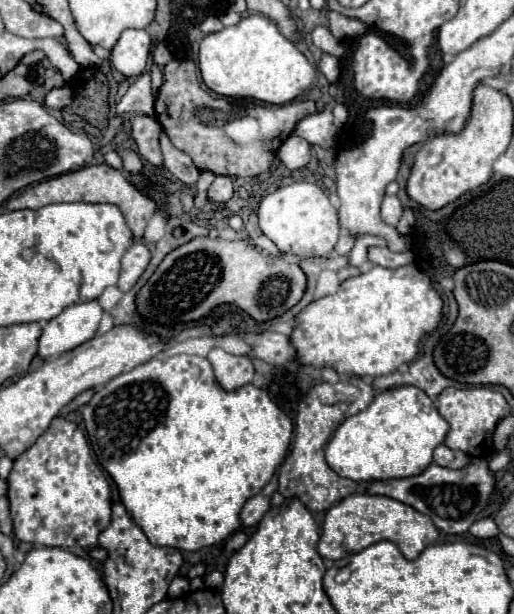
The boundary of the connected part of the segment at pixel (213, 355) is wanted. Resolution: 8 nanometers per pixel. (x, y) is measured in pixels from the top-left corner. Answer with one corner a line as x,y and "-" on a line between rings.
214,347
208,353
208,361
214,367
214,375
218,379
218,383
224,389
238,389
246,383
252,383
254,377
254,365
250,357
238,357
238,355
230,355
220,347

